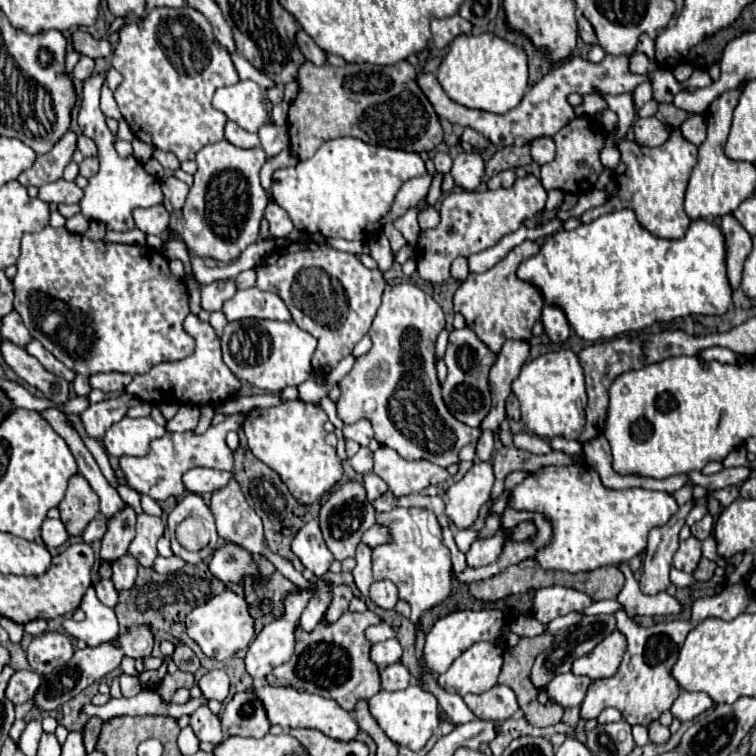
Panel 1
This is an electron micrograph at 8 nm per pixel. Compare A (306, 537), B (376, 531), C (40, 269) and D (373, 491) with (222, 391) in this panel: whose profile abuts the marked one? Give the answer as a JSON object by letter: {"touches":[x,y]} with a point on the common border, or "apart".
{"A":"apart","B":"apart","C":{"touches":[182,357]},"D":"apart"}

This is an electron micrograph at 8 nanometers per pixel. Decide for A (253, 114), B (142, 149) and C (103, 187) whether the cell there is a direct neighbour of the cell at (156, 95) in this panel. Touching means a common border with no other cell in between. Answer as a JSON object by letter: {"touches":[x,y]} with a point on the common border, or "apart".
{"A":{"touches":[213,96]},"B":{"touches":[144,141]},"C":{"touches":[130,129]}}

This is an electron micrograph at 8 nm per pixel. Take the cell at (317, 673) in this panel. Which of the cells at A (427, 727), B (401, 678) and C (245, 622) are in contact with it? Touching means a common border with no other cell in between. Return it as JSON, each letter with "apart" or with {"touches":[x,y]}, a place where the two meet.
{"A":{"touches":[373,695]},"B":{"touches":[380,677]},"C":"apart"}

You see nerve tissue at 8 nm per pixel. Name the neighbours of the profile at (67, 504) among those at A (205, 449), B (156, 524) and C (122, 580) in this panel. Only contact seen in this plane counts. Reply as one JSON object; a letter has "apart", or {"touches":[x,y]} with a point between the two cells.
{"A":"apart","B":"apart","C":"apart"}

